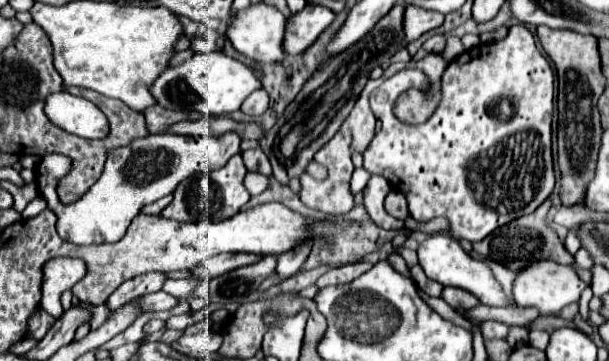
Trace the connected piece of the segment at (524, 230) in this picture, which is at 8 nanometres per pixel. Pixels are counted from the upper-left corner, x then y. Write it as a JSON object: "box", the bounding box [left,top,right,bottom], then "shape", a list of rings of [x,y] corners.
{"box":[473,200,591,282],"shape":[[[547,200],[543,206],[539,206],[533,214],[529,216],[523,216],[523,218],[517,218],[501,228],[497,228],[495,232],[491,232],[491,236],[487,236],[483,242],[477,242],[473,244],[473,250],[479,252],[483,258],[489,258],[489,260],[495,260],[503,266],[507,266],[509,270],[513,270],[515,274],[521,272],[523,268],[529,266],[529,262],[537,262],[537,260],[553,260],[557,264],[565,264],[565,266],[573,266],[577,276],[583,280],[583,282],[591,282],[591,272],[589,270],[581,270],[575,266],[575,258],[573,254],[569,254],[569,250],[565,248],[565,244],[561,244],[557,232],[547,226],[547,212],[551,208],[551,200]]]}

